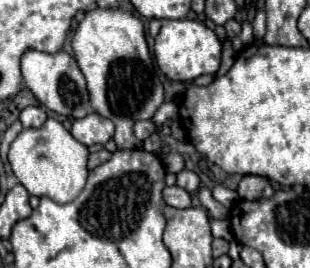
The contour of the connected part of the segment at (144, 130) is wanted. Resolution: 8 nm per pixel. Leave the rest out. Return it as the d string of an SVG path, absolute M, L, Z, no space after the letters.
M138 121L136 125L134 125L134 135L140 139L140 141L144 141L144 139L148 139L152 133L156 131L156 125L154 125L154 121Z

